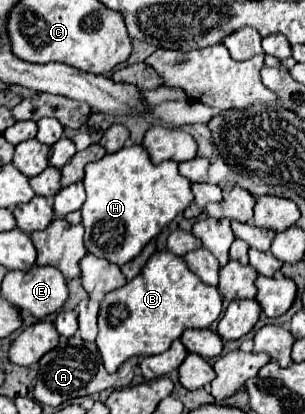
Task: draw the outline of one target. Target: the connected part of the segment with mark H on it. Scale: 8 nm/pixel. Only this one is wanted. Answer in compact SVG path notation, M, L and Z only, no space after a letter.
M129 145L129 147L119 149L117 153L105 155L97 163L87 163L83 183L85 183L85 191L87 191L87 199L81 207L81 213L83 213L81 223L85 227L85 247L91 255L103 257L103 259L115 263L117 267L123 267L125 263L135 259L141 253L141 249L155 235L159 235L161 229L167 227L193 201L191 181L185 179L183 175L179 175L177 163L163 161L159 165L153 165L147 151L141 145Z

